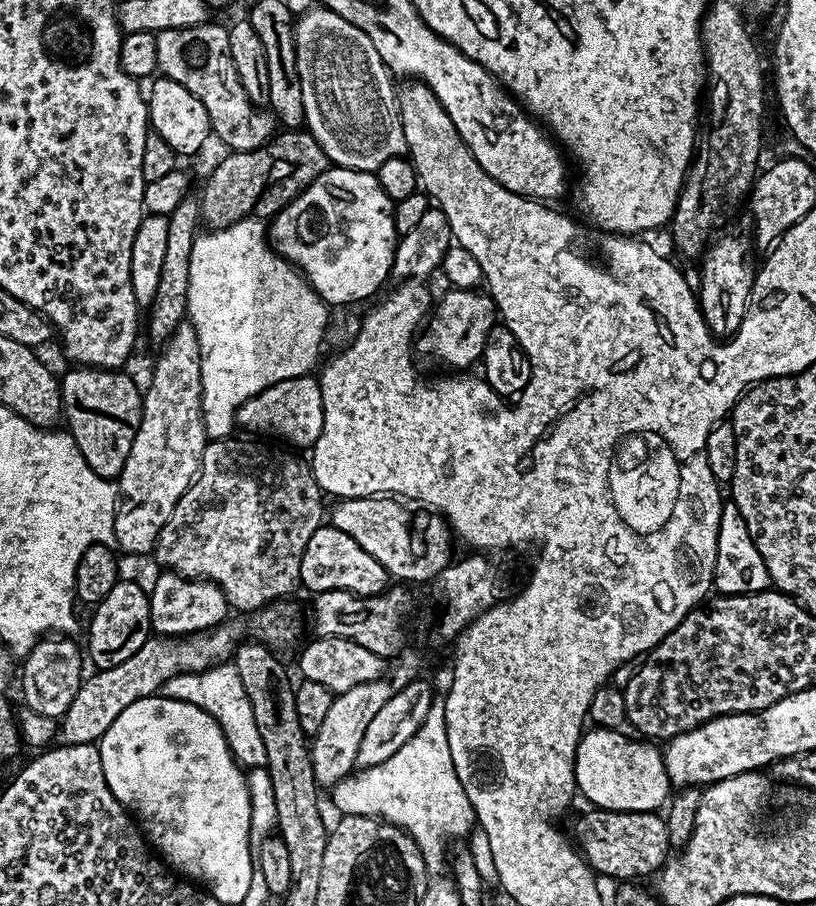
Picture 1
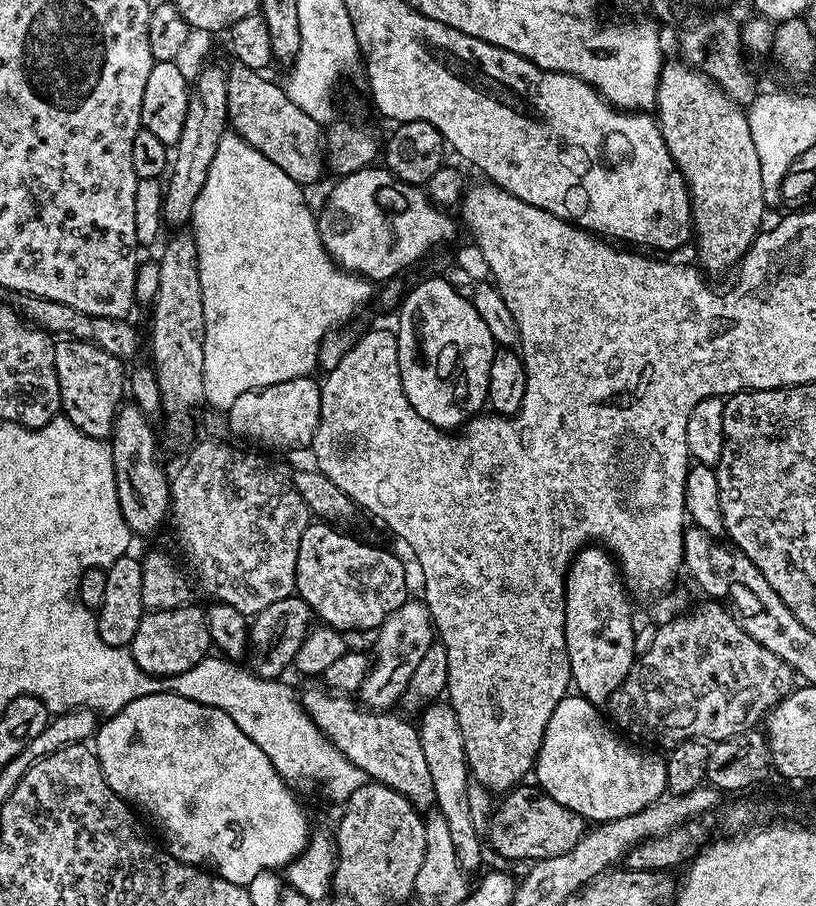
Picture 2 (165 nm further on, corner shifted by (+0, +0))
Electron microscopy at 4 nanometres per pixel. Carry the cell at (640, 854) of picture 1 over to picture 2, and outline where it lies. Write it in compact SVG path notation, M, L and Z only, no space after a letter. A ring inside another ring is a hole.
M517 786L495 805L488 827L487 839L492 839L492 848L508 860L535 862L566 854L576 846L586 831L583 817L556 802L550 794L539 787Z

